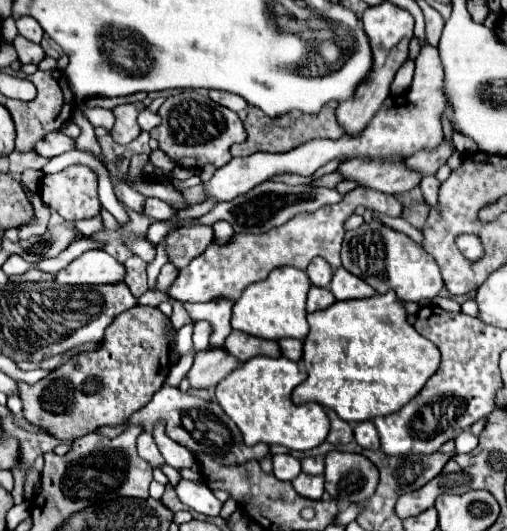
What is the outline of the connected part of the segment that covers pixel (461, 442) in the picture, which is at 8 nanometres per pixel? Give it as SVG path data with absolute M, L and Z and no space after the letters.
M464 430L454 442L456 442L456 454L470 452L470 450L474 450L478 446L478 438L470 430Z

